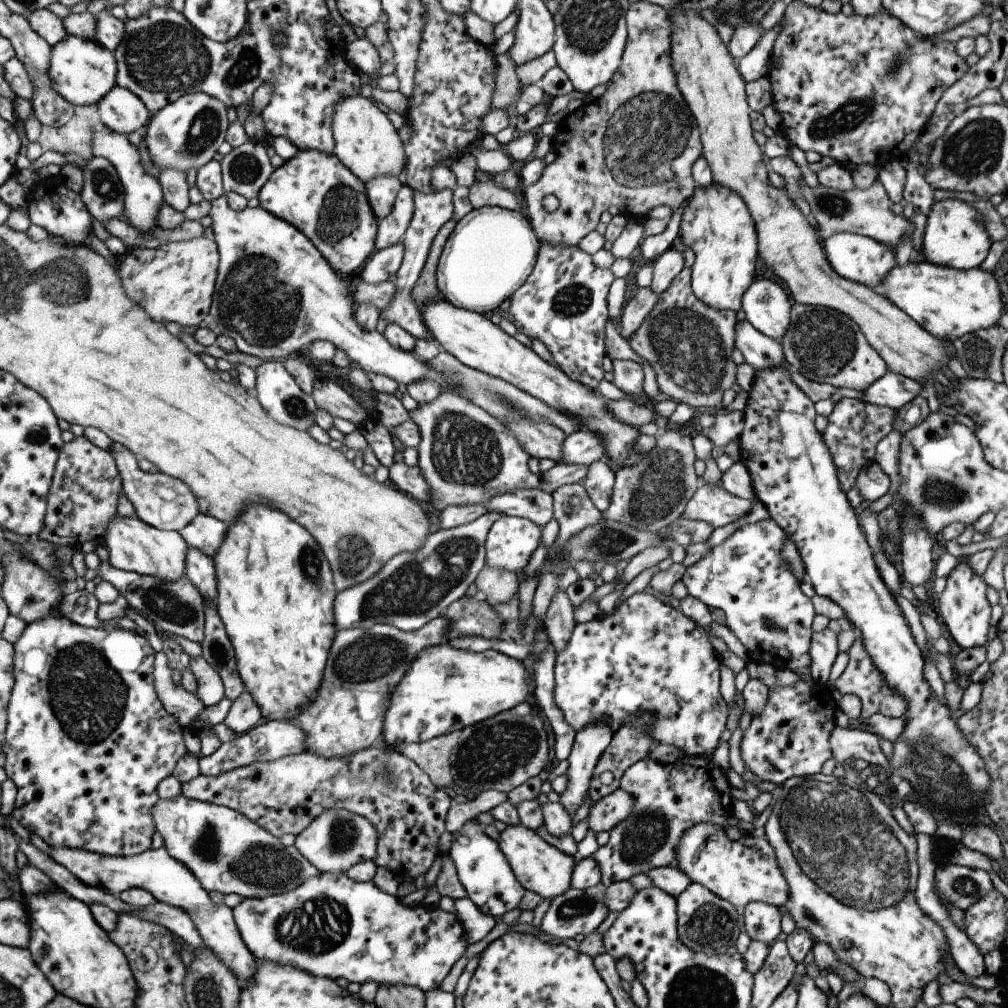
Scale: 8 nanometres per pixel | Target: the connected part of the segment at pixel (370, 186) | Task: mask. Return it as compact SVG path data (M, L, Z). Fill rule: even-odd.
M376 176L365 183L367 198L378 220L386 218L404 181L400 176Z

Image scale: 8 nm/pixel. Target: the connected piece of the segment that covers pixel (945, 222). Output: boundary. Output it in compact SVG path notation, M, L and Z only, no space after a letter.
M953 198L940 200L932 204L927 219L923 241L925 260L955 270L971 270L986 260L993 242L984 224L984 216L974 206Z

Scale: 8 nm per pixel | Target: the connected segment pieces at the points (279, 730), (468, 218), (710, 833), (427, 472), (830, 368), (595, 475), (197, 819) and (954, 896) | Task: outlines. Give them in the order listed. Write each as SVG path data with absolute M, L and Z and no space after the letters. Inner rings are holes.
M263 720L249 732L240 733L234 740L222 743L220 748L210 756L200 756L199 770L202 775L214 778L214 776L232 772L236 768L248 766L256 761L272 762L289 755L298 755L306 750L306 738L308 736L302 732L302 728L288 721Z
M496 206L473 209L457 223L437 266L438 289L452 305L490 315L524 285L537 262L540 241L520 212Z
M702 822L682 834L673 864L688 876L691 883L708 888L736 908L744 908L753 901L779 907L788 900L788 882L782 876L772 846L764 838L747 834L733 840L725 834L722 826Z
M441 392L434 401L420 404L409 414L422 436L417 466L430 486L430 502L436 510L476 505L518 488L540 488L542 476L528 470L528 456L520 442L480 406L454 392Z
M792 304L788 332L780 338L786 366L812 382L864 392L889 371L886 362L862 335L858 324L846 314L824 306Z
M605 459L596 460L588 465L586 478L582 478L582 486L590 500L600 512L608 510L615 482L615 471L608 466Z
M180 794L174 800L158 800L152 816L168 854L184 864L208 893L264 898L288 893L304 880L320 874L294 845L283 846L270 832L230 808L190 800Z
M948 864L937 866L934 888L937 894L942 894L952 906L966 910L995 887L986 870Z

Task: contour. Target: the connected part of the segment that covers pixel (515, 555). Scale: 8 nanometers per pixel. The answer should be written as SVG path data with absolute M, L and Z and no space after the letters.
M500 516L485 541L486 565L508 572L522 571L540 544L541 532L542 528L530 520Z

